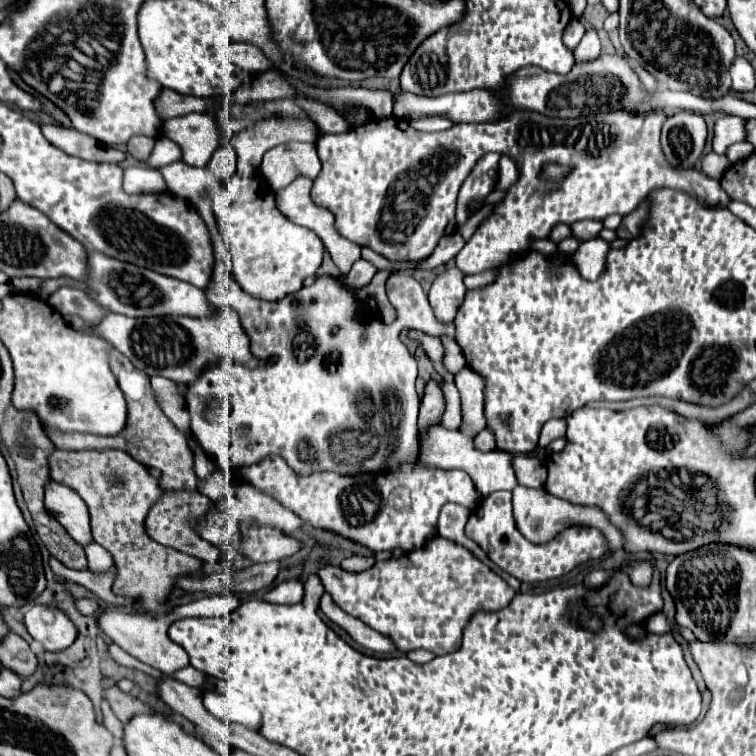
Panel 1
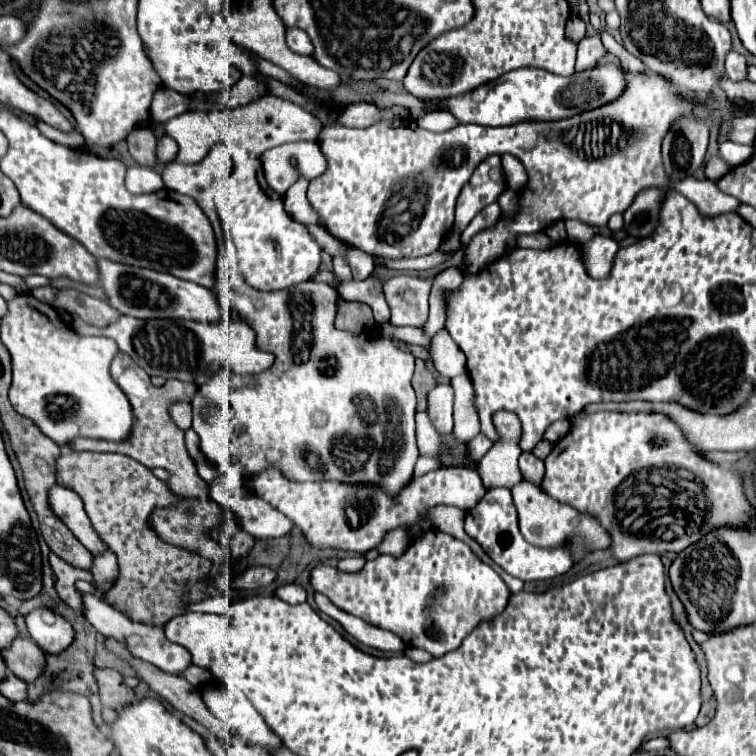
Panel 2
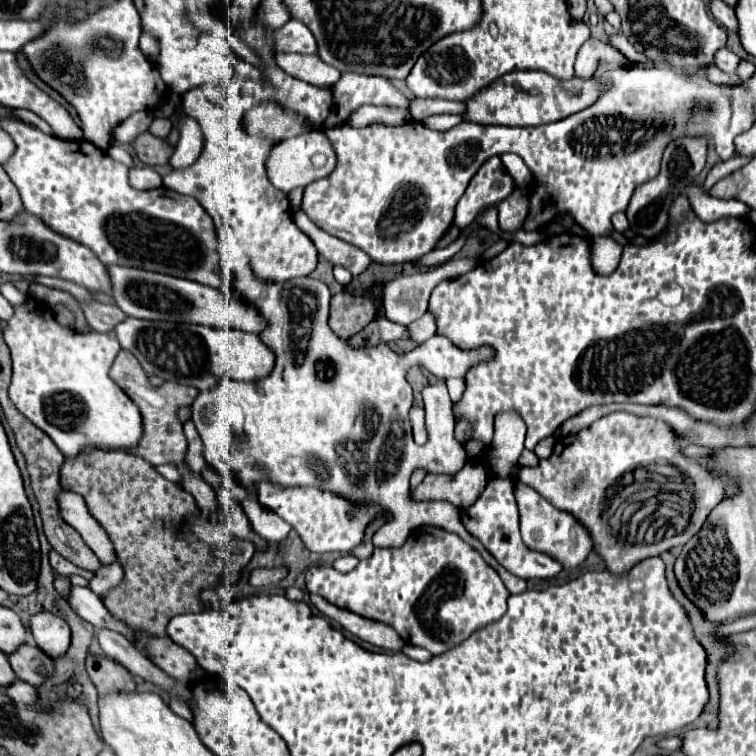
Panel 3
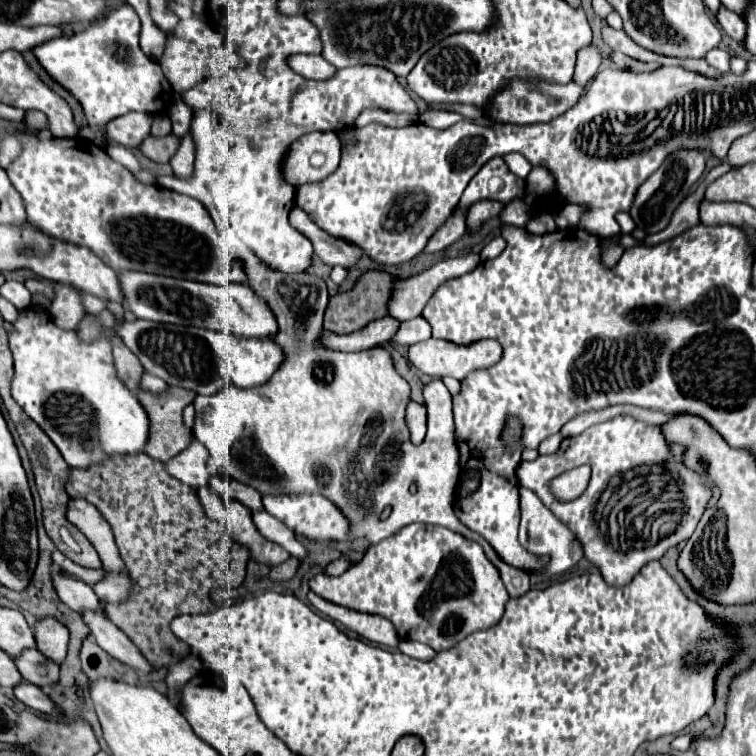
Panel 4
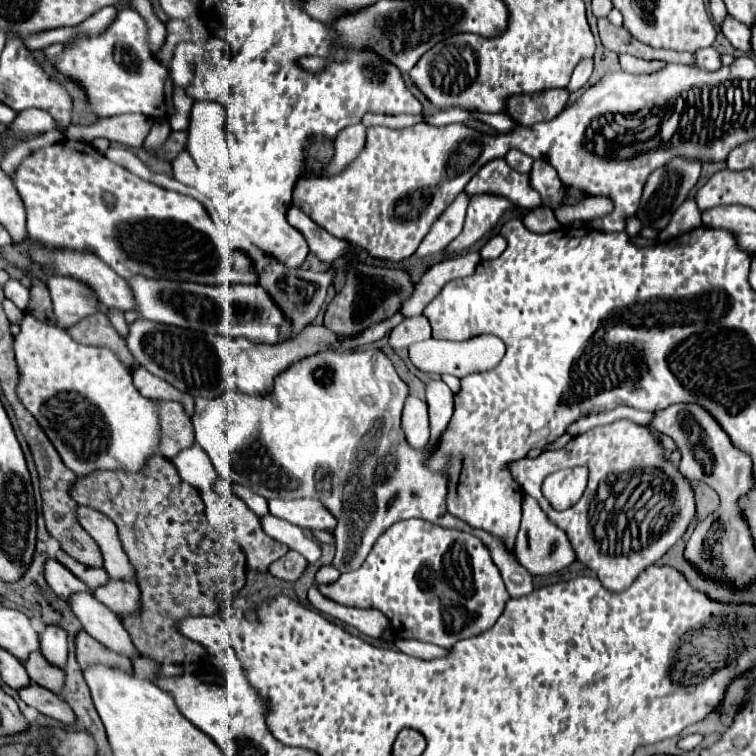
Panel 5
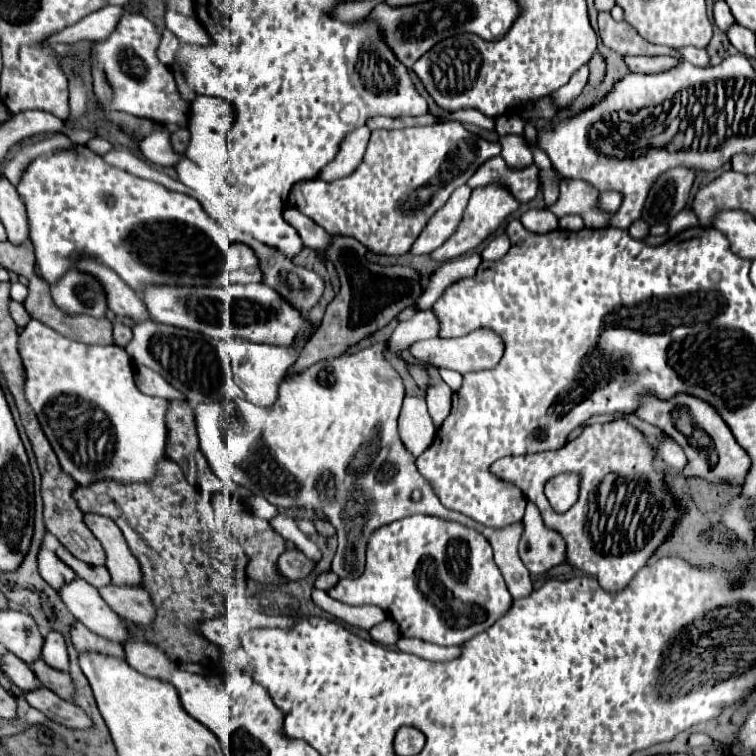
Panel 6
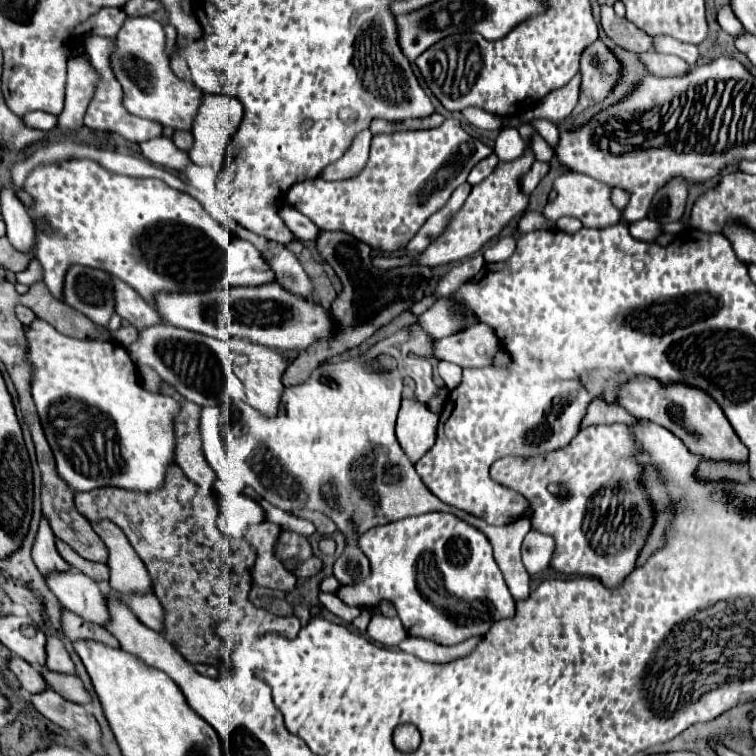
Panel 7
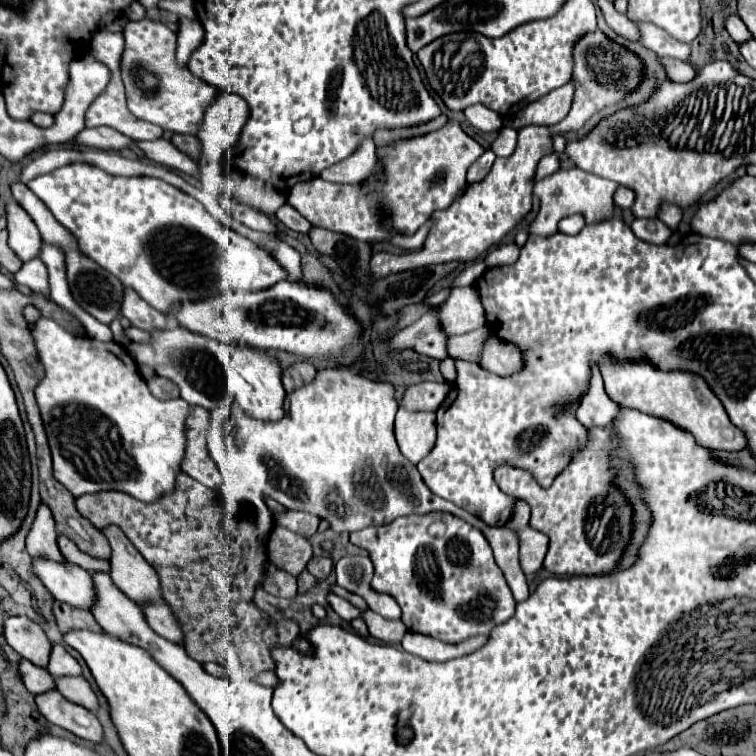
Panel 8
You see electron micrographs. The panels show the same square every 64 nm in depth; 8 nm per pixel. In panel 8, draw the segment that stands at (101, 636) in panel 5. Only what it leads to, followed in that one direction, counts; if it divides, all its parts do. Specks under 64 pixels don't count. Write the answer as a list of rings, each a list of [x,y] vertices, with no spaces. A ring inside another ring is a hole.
[[[34,558],[34,572],[42,580],[42,584],[52,592],[52,596],[64,604],[72,604],[74,608],[90,608],[92,610],[92,576],[70,564],[70,562],[50,562],[44,558]]]

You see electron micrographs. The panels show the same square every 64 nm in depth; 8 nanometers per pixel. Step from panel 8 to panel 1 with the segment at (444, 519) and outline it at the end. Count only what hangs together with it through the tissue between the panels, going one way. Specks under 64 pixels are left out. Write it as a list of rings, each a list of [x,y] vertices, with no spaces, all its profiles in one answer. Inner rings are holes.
[[[440,536],[430,538],[422,548],[408,552],[400,560],[390,558],[386,562],[376,564],[372,570],[346,572],[340,566],[324,566],[320,568],[320,580],[326,586],[326,592],[344,612],[348,612],[354,618],[360,618],[364,624],[368,624],[372,630],[380,632],[382,636],[388,636],[394,642],[396,650],[404,654],[418,648],[430,650],[436,656],[454,652],[460,644],[462,630],[470,620],[472,612],[500,610],[508,606],[516,594],[512,588],[508,588],[508,584],[502,578],[496,578],[496,574],[486,564],[476,560],[472,552]]]

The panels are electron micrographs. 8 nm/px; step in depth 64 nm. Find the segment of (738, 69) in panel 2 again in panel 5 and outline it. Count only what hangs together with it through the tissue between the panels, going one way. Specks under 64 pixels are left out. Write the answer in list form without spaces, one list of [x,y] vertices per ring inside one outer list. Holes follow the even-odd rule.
[[[704,48],[702,52],[696,52],[696,62],[700,68],[704,70],[718,70],[722,68],[722,62],[720,62],[720,52],[714,50],[714,48]]]

